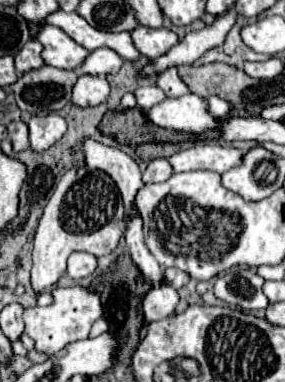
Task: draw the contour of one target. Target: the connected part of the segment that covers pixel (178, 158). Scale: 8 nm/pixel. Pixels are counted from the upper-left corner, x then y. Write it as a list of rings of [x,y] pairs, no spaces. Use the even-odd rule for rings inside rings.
[[[196,144],[188,150],[178,150],[168,158],[174,172],[192,172],[192,170],[212,170],[222,174],[232,166],[240,164],[242,150],[226,148],[220,144]]]

